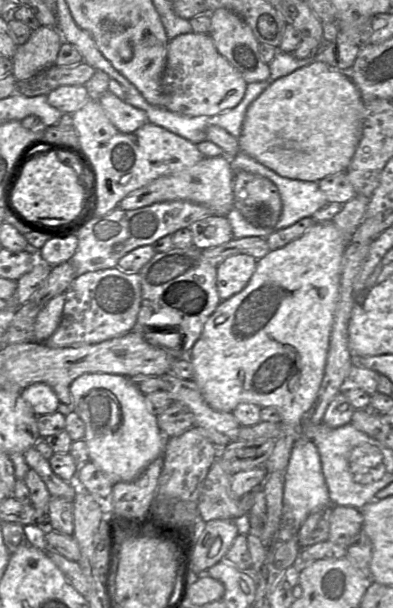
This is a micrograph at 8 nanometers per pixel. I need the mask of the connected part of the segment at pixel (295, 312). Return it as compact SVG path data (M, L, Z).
M331 220L316 222L300 238L282 248L270 250L257 260L248 284L240 292L220 301L189 352L192 380L214 410L233 412L240 403L252 403L261 408L273 406L279 411L282 435L276 439L275 448L264 465L268 473L286 470L304 418L321 385L339 297L342 258L348 244Z

